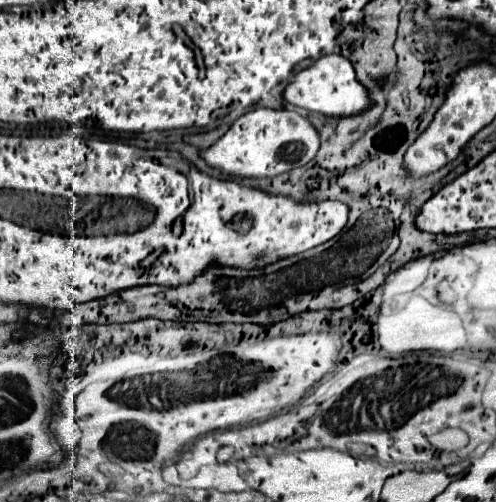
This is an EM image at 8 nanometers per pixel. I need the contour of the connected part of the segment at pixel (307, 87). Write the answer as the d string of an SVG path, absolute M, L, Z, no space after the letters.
M328 54L314 60L308 68L300 70L284 88L282 98L298 108L320 112L326 116L352 116L372 106L368 90L355 78L355 70L349 60L340 54Z

